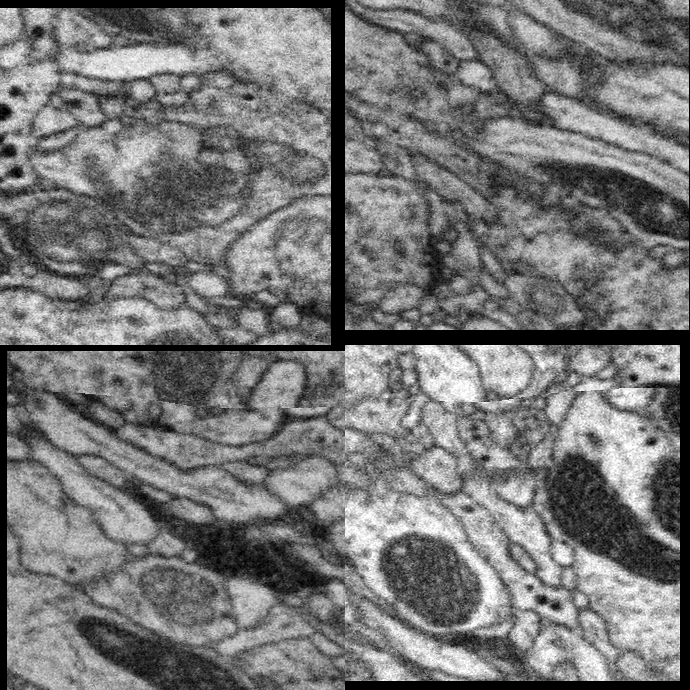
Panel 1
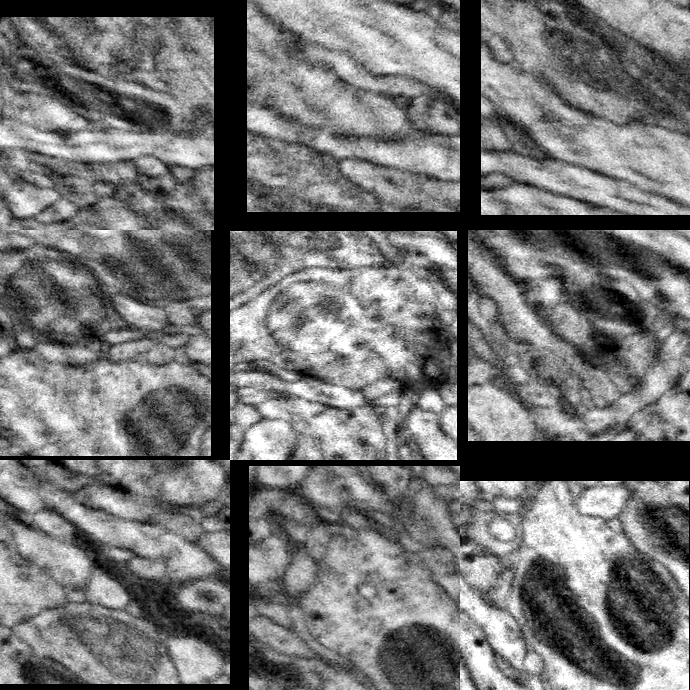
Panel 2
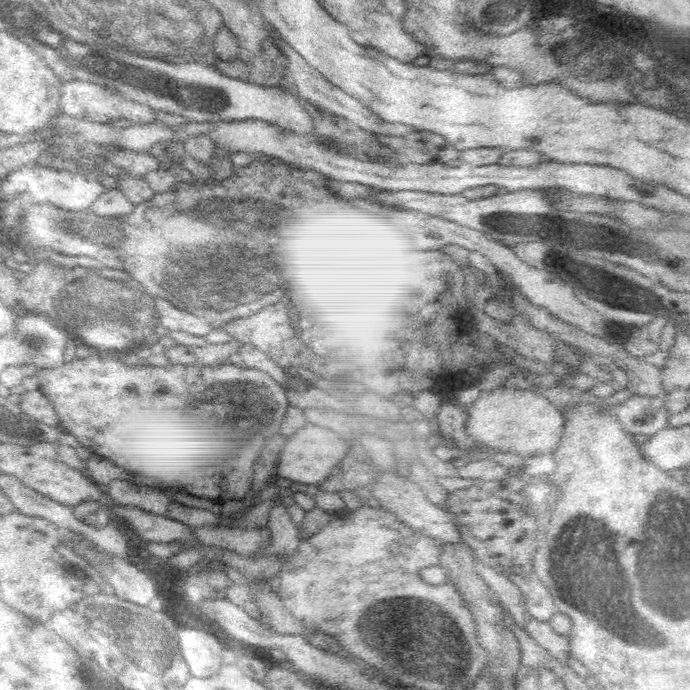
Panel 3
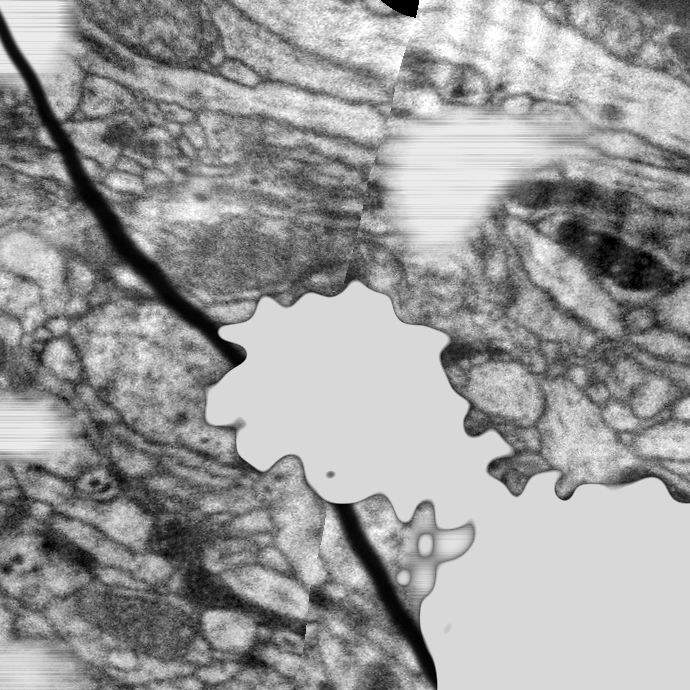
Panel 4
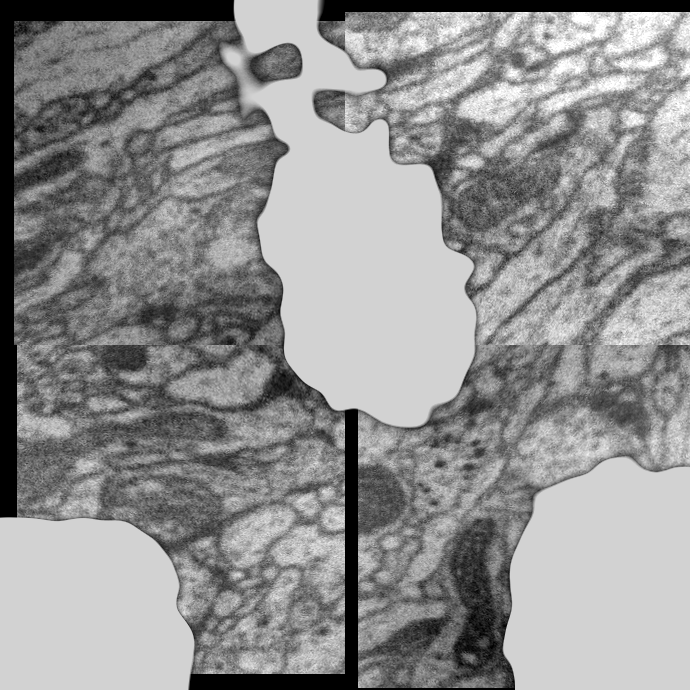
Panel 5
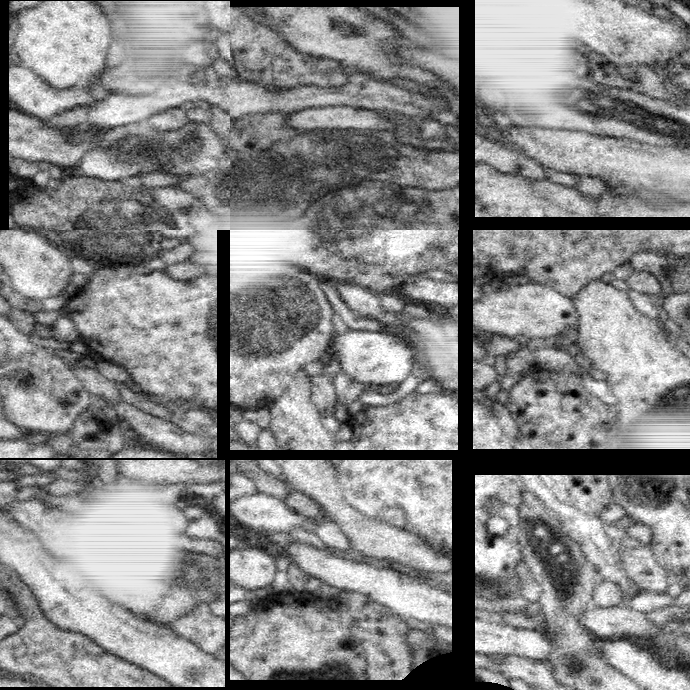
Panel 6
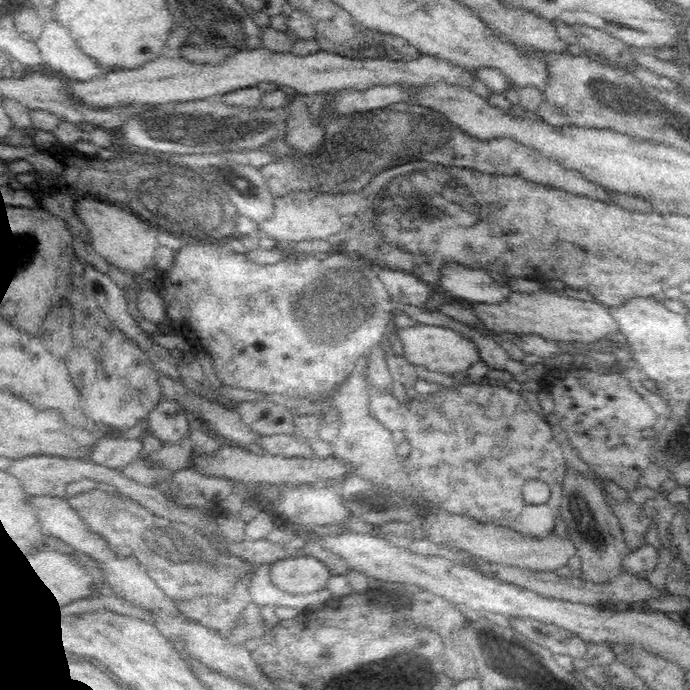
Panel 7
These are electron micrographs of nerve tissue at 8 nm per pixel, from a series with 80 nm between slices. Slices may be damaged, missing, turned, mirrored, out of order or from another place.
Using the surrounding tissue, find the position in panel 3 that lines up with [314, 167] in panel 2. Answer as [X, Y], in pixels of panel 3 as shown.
[320, 189]

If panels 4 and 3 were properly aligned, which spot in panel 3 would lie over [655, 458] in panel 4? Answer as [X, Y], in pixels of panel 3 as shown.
[680, 468]

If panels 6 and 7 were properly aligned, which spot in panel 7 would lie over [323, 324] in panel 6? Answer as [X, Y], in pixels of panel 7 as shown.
[380, 317]

